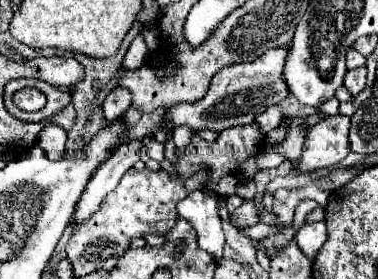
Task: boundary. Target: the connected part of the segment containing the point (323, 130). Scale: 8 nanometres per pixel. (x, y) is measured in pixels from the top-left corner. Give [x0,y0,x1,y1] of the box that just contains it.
[297,114,351,173]

